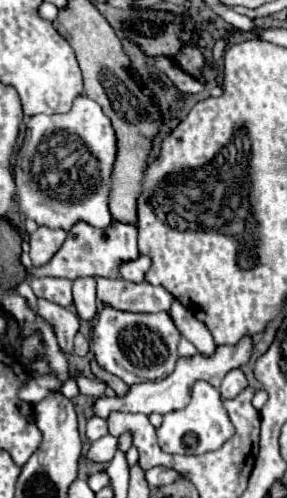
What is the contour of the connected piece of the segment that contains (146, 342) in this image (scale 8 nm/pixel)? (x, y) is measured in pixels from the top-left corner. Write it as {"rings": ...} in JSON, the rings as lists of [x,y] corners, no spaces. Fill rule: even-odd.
{"rings":[[[105,305],[97,315],[91,337],[91,351],[97,363],[121,377],[125,383],[141,383],[141,381],[157,381],[165,379],[179,359],[177,345],[181,333],[171,321],[169,313],[127,313],[119,309],[111,309]]]}

